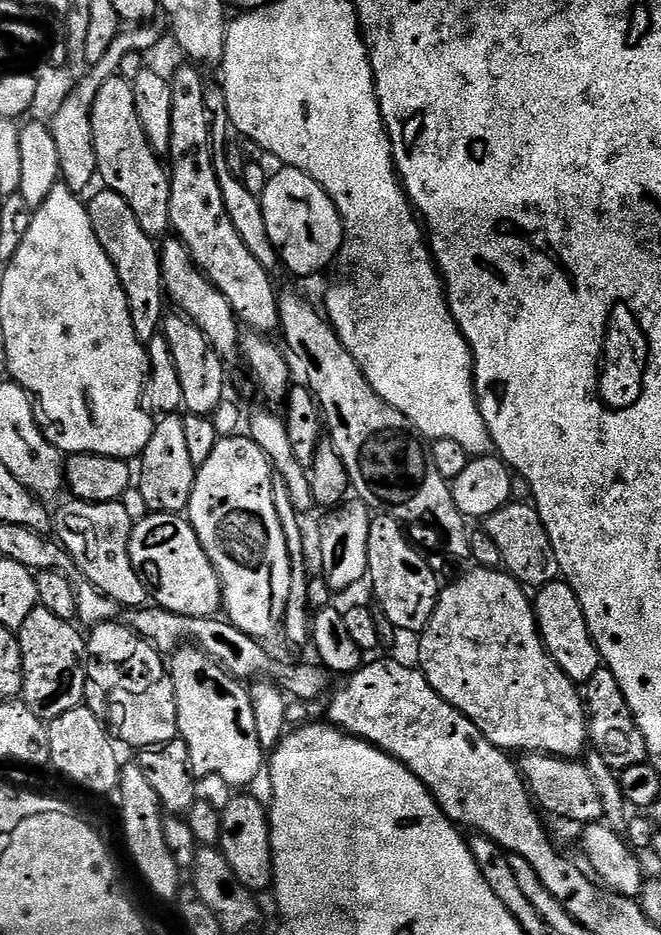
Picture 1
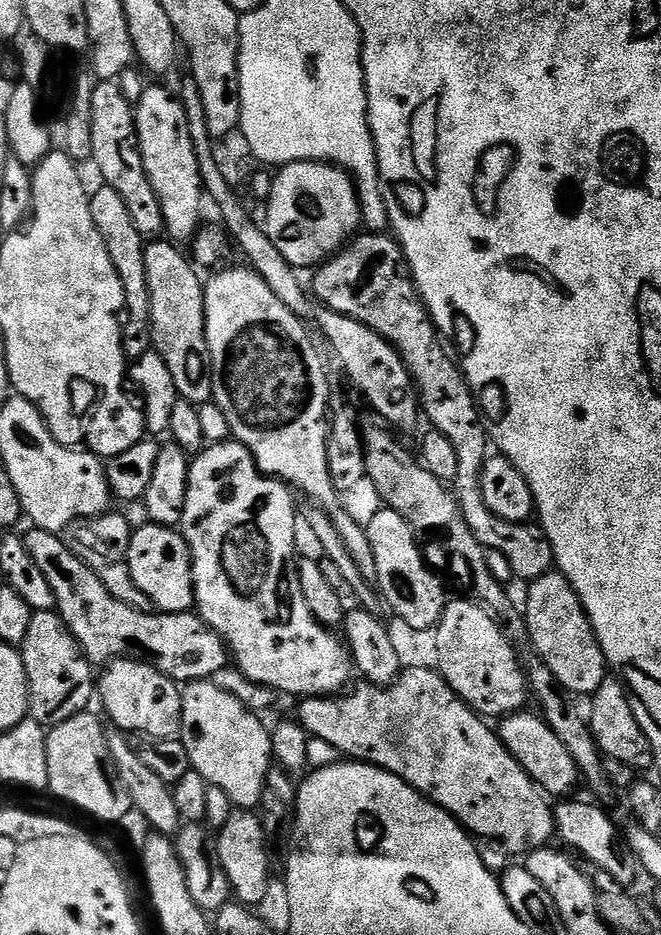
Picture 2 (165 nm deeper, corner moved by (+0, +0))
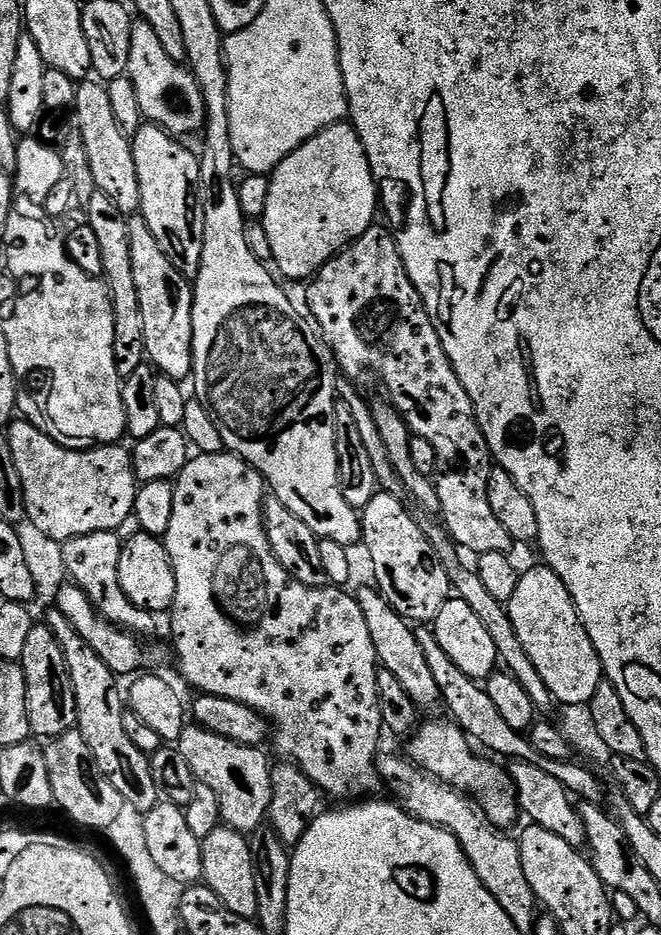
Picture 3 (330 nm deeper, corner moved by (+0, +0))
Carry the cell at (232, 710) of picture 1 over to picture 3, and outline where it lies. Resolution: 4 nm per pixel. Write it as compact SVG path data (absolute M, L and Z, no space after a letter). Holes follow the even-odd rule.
M199 726L185 727L178 747L182 758L190 762L190 770L197 781L214 790L220 807L220 819L227 827L235 832L252 834L267 821L272 797L273 765L268 764L260 748L247 748L238 742L230 742L230 738L222 738Z

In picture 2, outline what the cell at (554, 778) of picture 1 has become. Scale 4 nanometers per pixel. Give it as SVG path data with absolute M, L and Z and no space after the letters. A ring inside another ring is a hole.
M521 710L499 721L498 735L506 746L508 753L516 759L518 766L526 770L533 784L549 797L564 798L576 783L581 783L582 777L574 758L566 750L565 744L554 734L554 730L535 711Z

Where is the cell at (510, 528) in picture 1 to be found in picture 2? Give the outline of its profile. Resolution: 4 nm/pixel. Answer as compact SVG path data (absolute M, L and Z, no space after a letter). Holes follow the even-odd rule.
M357 235L351 242L345 243L339 252L329 256L315 269L312 288L320 299L319 303L362 322L382 339L395 345L415 381L423 415L435 431L450 438L460 459L454 495L466 526L470 526L474 538L483 548L499 550L509 560L510 570L517 581L531 582L544 576L554 568L552 547L544 529L536 522L506 522L495 516L482 498L480 467L484 465L486 452L483 448L489 447L490 437L481 423L482 413L463 371L436 341L438 329L416 290L404 252L391 235L364 235L368 236Z

